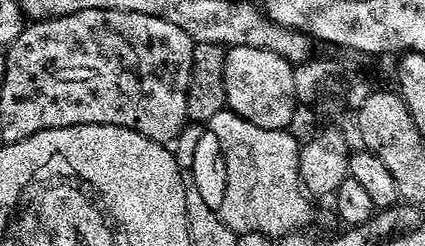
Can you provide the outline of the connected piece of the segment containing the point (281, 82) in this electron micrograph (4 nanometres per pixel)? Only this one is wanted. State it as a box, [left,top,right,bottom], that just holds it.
[225,46,297,129]

